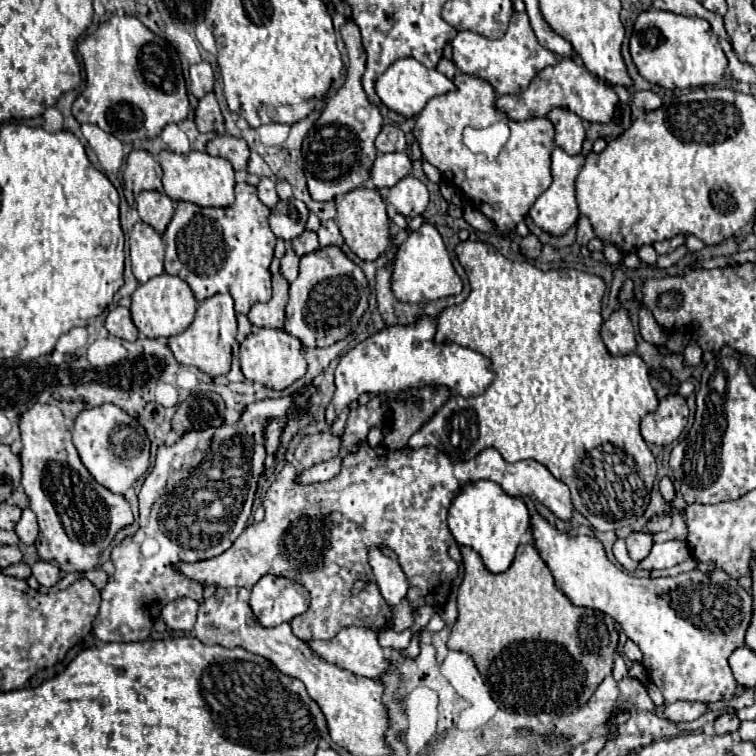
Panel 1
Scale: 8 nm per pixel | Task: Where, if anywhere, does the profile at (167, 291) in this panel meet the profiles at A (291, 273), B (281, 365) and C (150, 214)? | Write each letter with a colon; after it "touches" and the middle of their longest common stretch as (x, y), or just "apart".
A: apart
B: apart
C: apart

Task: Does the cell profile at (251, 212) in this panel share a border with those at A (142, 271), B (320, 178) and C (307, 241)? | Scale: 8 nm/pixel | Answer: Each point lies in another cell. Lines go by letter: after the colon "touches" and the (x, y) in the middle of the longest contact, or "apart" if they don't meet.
A: touches (164, 251)
B: apart
C: apart

